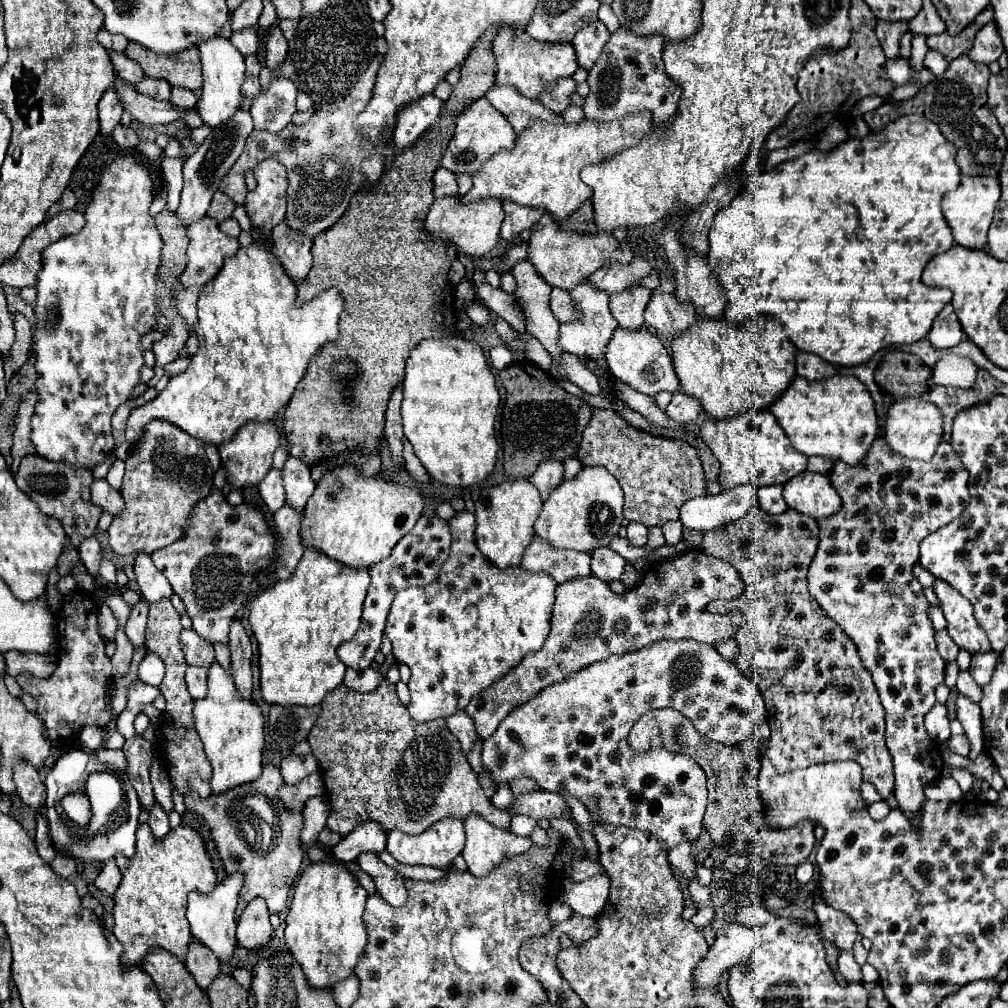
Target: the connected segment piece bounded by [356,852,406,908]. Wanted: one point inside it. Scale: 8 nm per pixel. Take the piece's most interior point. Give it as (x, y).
(389, 884)

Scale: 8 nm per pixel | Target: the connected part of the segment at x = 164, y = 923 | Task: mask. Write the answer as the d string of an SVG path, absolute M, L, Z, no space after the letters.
M142 824L136 832L136 854L132 860L118 856L116 864L122 872L122 882L114 894L114 936L124 946L122 954L122 966L140 966L144 962L144 956L150 948L164 948L170 954L176 954L182 962L186 960L188 944L192 940L192 934L188 932L188 920L186 920L186 898L190 892L208 894L216 888L216 874L212 868L212 862L204 850L202 838L188 826L180 826L178 830L170 830L164 840L156 840L150 832L148 824Z

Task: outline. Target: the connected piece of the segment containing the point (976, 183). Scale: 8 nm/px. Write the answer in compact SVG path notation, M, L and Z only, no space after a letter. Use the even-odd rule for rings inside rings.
M964 176L958 190L948 192L942 198L942 212L948 226L952 228L954 242L958 246L972 248L972 250L986 248L986 232L990 228L998 200L1000 200L1000 182L998 178L992 176Z

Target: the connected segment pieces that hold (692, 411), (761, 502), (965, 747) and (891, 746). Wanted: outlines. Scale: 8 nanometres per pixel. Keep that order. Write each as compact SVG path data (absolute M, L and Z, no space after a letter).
M674 392L670 404L666 406L666 416L678 424L690 424L698 418L702 406L698 400L684 396L684 392Z
M768 486L758 490L758 506L768 514L782 514L788 506L782 498L782 486Z
M964 734L952 736L952 738L950 738L950 752L956 752L956 754L960 754L960 756L968 756L968 752L970 752L968 738L966 738Z
M880 436L864 458L864 464L848 466L834 462L830 472L830 484L842 498L842 508L828 520L820 520L820 544L818 552L808 568L808 590L820 604L820 608L856 642L858 652L872 672L878 686L882 706L886 710L886 746L894 760L896 788L894 796L898 808L908 816L912 828L920 828L920 806L924 804L924 786L936 780L942 772L940 748L930 740L924 728L924 716L934 706L934 690L944 682L942 656L936 652L934 628L928 618L928 600L922 584L914 578L912 568L918 562L918 544L944 524L952 522L968 504L968 472L960 464L958 452L940 442L936 454L928 462L910 460L894 454L886 440Z

